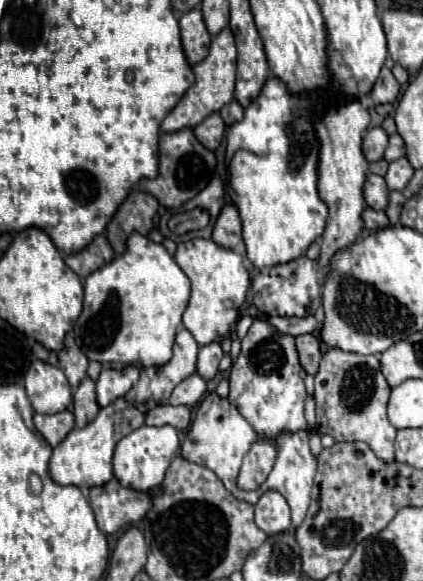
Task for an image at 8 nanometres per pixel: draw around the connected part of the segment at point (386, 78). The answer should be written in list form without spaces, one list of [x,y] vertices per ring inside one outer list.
[[[384,66],[372,92],[370,92],[370,98],[374,104],[386,104],[386,102],[396,102],[398,98],[398,92],[400,92],[400,84],[396,82],[394,74]]]

